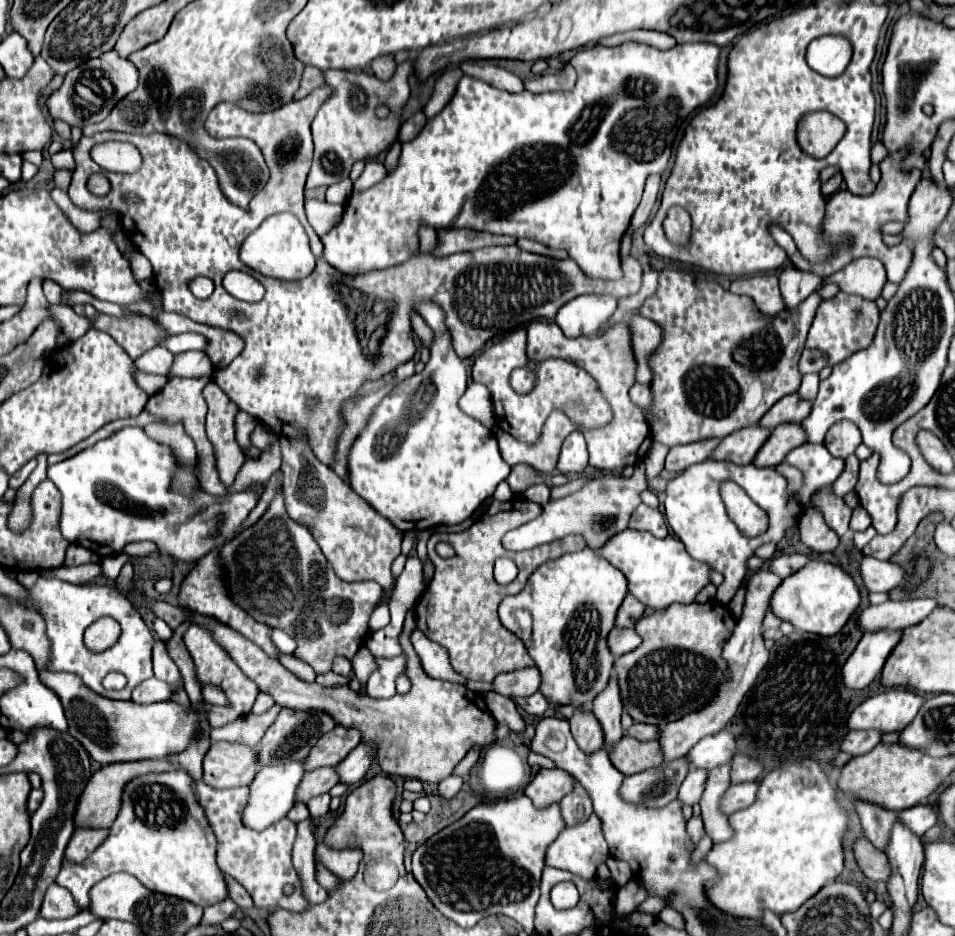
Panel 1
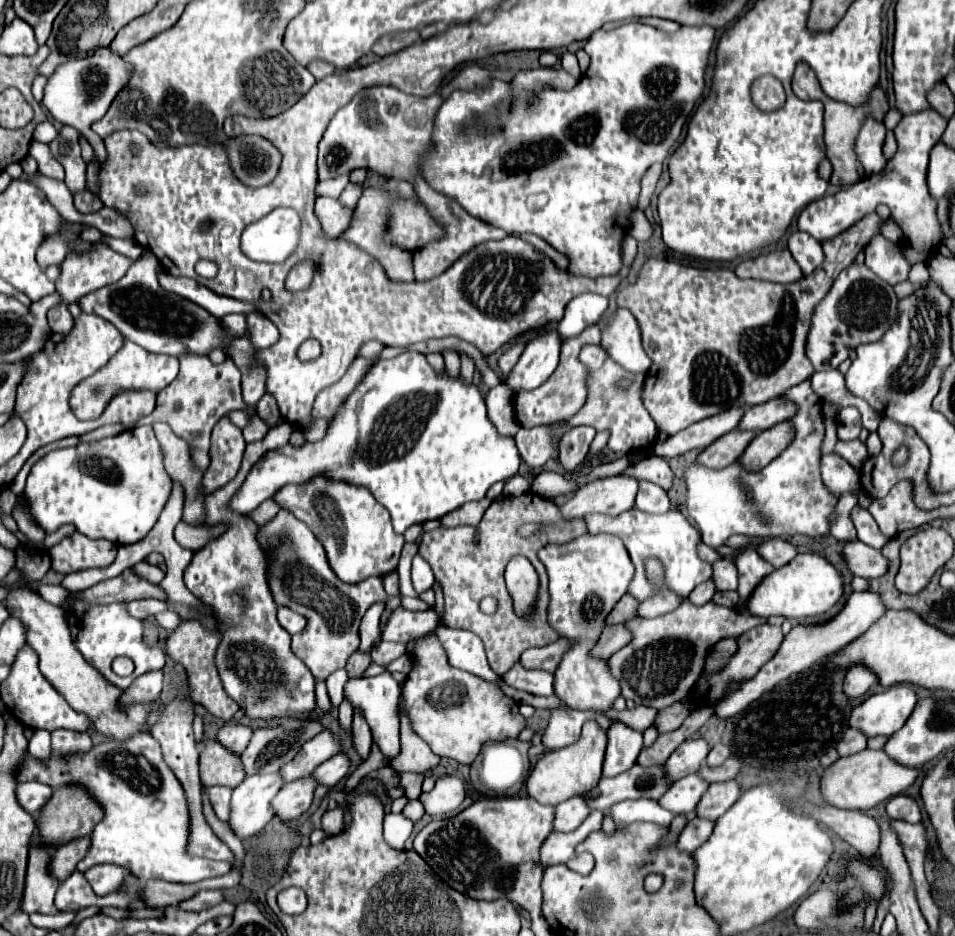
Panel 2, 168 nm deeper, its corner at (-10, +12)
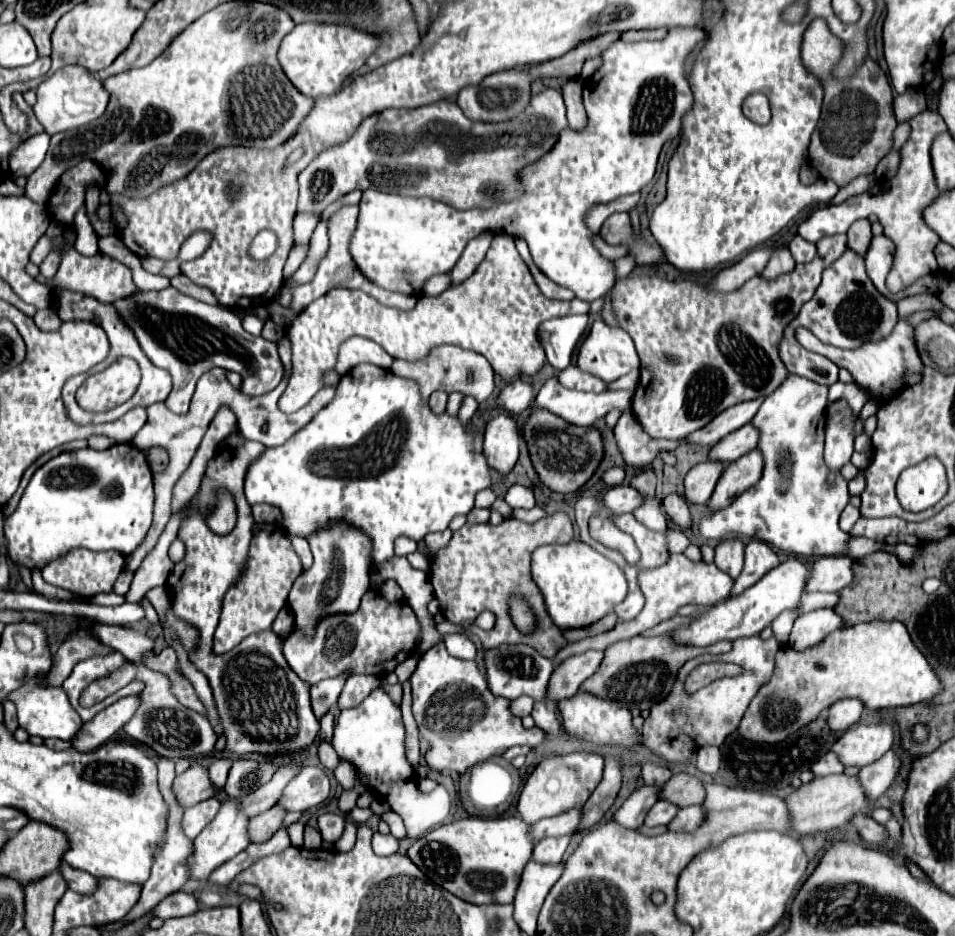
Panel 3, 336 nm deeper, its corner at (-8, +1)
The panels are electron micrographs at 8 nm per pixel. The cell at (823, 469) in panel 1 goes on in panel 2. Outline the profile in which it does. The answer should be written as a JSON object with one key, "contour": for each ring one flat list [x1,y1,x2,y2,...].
{"contour":[[838,440,836,442,836,448,834,448,834,454,842,456,848,464,852,464,852,468,860,470,864,460,868,458,868,450,866,450,866,444,860,442,860,440,850,440,850,442,842,442]]}

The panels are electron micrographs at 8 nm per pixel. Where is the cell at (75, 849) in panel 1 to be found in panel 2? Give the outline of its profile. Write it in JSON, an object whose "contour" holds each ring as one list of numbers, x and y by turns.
{"contour":[[78,838,78,840,70,840,62,846,58,846,58,850,54,852,50,870,54,872,54,876,58,880,66,880,74,870,76,864,82,860,82,856,86,856,86,852,90,850,90,838]]}

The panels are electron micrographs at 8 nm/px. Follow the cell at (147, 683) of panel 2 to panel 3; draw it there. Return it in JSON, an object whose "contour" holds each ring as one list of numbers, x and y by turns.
{"contour":[[136,695,118,699,116,703,106,707,106,711,100,711,92,721,80,727,80,735,76,735,76,739,70,741,72,747,76,751,92,751,104,745,136,713,138,705,140,705,140,697]]}

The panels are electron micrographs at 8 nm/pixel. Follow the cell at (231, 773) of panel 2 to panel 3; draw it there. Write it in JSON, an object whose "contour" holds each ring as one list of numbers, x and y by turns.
{"contour":[[192,765,186,773,178,775,176,783,172,785,172,791,176,791,176,799,180,799,180,805,184,809,194,807,196,803,220,793,220,789,212,787,208,779,208,769,200,765]]}

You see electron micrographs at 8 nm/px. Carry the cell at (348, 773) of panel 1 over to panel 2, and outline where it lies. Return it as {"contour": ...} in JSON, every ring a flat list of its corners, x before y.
{"contour":[[338,754,338,756,332,756,330,760,326,760,324,764,320,764,316,770,314,770,314,776,318,780,318,784,326,784,326,786,334,786,338,784,344,776,348,776,350,772,350,758,346,754]]}

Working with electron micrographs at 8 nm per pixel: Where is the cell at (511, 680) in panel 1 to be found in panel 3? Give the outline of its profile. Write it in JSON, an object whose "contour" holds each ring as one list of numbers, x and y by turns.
{"contour":[[670,555,668,557,668,563,656,567,656,569,650,569,650,571,642,571,640,575,640,585,642,585,642,591,644,591,644,597,646,597,646,605,642,609,642,613,638,617,634,617,632,621,624,621,624,623,616,623,614,629,606,631,606,633,600,633,600,635,594,635,594,637,586,637,578,643,568,643,560,653,556,653,554,657,554,665,562,663,568,655,578,655,578,653,584,653,588,649,598,649,598,651,604,651,608,645,616,643,616,641,622,641,622,639,630,639,654,625,658,625,660,621,666,621,670,617,676,615,678,607,682,605,688,605,688,603,694,603,694,605,716,605,720,601,724,601,730,591,732,591,732,585,734,585,734,579,720,571,714,563,696,563,696,561,690,561,686,559,684,555]]}

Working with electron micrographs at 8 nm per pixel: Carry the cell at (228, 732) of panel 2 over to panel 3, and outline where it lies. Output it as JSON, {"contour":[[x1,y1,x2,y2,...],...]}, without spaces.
{"contour":[[214,759,214,761,212,761,212,765,210,765,210,769,208,769,208,775,210,775,214,787,220,787,220,789,224,787,230,765,232,765,230,759]]}

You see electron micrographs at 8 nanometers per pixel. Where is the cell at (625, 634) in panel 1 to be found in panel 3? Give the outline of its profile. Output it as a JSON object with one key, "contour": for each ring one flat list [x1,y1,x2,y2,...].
{"contour":[[586,651,564,659,564,663,554,667,552,679,548,681,548,695,544,699,558,701,568,699,568,695,576,695,582,681,598,669,602,657,604,655,600,651]]}

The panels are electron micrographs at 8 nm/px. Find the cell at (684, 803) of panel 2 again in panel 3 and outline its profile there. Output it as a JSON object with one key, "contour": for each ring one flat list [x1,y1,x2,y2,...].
{"contour":[[658,801,646,815,644,825,646,827,658,827,658,825,668,825,670,819,674,819,674,815,678,813,678,807,666,801]]}

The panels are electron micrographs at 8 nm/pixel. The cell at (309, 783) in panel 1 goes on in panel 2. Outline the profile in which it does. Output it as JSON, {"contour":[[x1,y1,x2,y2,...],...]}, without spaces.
{"contour":[[306,776,302,780,294,780,286,784,272,802,276,816,280,816,282,820,294,820,300,814,304,814,310,808,316,788,318,788,318,780,314,780,314,776]]}

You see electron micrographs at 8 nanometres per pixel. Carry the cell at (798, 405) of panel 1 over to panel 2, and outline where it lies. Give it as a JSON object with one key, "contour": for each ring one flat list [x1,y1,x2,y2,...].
{"contour":[[778,396,772,398,760,406,748,408,740,428,744,430,766,430,776,426,778,422,788,420,790,416,794,416,794,412,798,412,798,406,794,402,790,402,786,396]]}

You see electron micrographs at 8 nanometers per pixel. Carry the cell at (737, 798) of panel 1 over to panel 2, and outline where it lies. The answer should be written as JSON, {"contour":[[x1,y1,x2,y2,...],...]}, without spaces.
{"contour":[[726,780,718,784,710,784,708,792,702,796,698,804,698,816,718,820,742,794,742,786,736,780]]}

